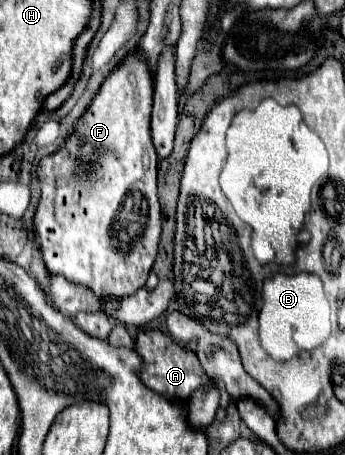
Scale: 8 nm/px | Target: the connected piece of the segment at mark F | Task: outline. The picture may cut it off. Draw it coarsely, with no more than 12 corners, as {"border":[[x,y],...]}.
{"border":[[139,52],[39,162],[45,266],[97,296],[161,236]]}

